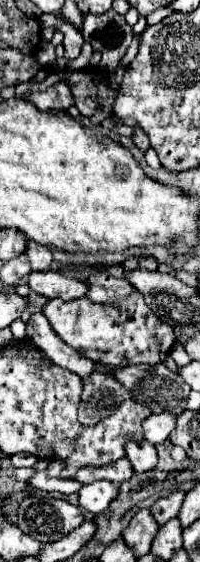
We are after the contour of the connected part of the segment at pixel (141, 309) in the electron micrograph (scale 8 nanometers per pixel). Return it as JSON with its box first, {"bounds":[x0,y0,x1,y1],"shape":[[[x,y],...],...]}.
{"bounds":[43,292,175,368],"shape":[[[139,292],[129,294],[121,304],[95,304],[91,300],[61,300],[53,298],[43,306],[43,314],[47,316],[53,332],[71,348],[83,352],[93,362],[125,368],[131,364],[149,364],[155,366],[167,358],[175,344],[173,326],[159,320],[153,310],[145,304]]]}

